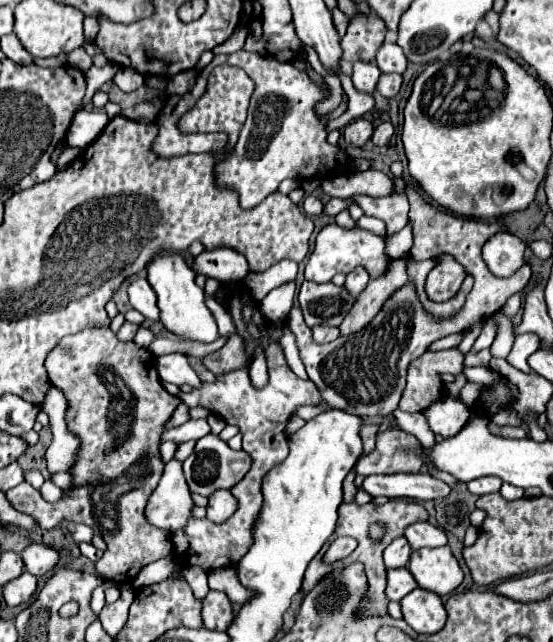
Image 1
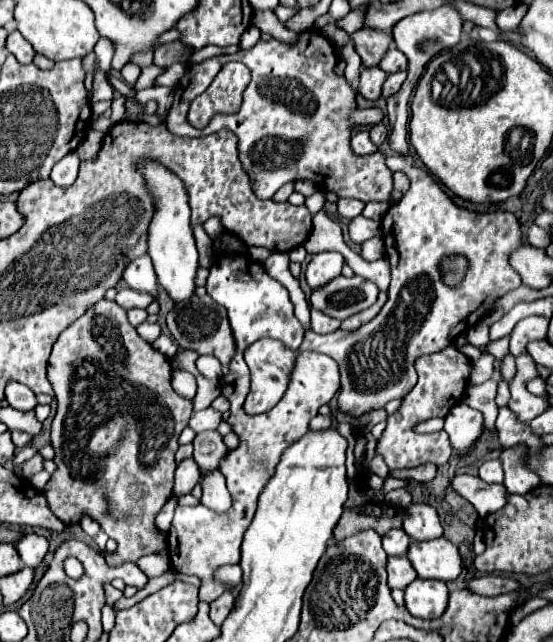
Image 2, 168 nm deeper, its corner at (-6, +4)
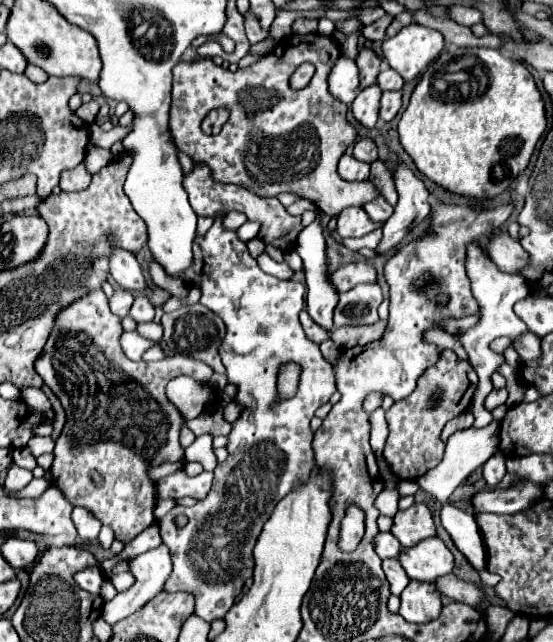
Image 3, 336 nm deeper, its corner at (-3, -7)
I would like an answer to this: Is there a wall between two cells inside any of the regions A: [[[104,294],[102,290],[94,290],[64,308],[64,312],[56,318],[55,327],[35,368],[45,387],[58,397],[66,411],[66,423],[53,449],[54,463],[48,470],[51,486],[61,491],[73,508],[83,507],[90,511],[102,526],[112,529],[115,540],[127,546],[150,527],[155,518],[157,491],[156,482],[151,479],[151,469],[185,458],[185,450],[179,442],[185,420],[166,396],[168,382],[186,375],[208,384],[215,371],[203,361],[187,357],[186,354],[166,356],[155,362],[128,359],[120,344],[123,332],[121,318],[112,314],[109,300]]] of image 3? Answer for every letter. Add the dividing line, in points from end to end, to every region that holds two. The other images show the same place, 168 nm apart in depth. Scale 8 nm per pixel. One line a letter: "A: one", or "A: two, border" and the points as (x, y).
A: one

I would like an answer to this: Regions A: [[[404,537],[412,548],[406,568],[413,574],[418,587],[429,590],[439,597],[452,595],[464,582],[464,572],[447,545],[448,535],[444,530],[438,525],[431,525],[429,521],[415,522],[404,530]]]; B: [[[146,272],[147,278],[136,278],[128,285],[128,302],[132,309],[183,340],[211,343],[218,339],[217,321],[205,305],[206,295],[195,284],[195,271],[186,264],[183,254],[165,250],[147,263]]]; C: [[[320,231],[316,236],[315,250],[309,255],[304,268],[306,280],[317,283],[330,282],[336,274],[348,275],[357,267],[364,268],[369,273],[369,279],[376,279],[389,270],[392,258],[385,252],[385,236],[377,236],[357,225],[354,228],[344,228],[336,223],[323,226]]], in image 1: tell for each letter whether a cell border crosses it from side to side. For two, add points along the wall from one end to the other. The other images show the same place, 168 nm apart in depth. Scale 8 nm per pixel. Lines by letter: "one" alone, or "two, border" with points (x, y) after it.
A: two, border (446, 545), (425, 546), (412, 551)
B: two, border (146, 278), (156, 296), (159, 323)
C: one

